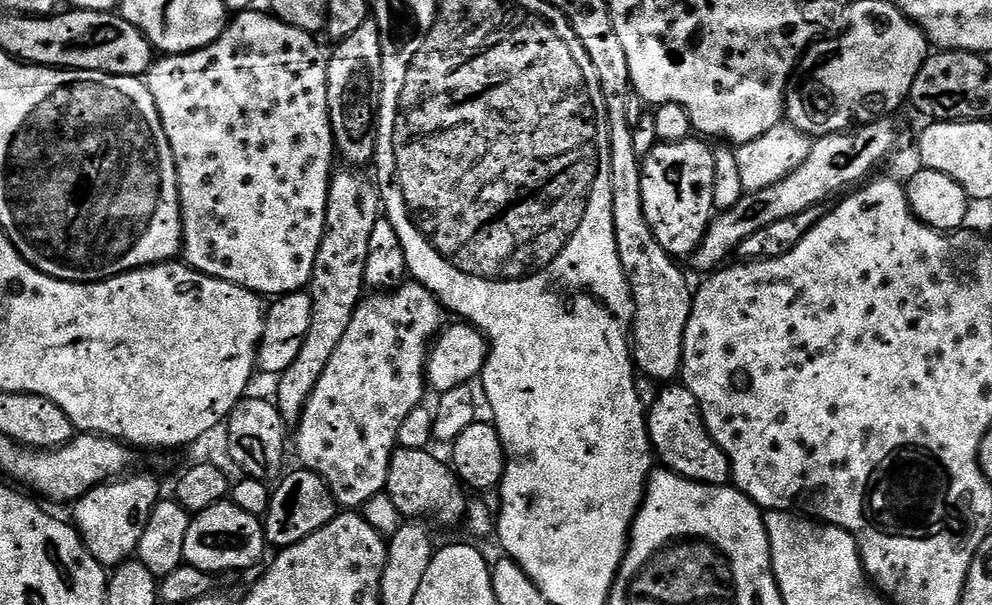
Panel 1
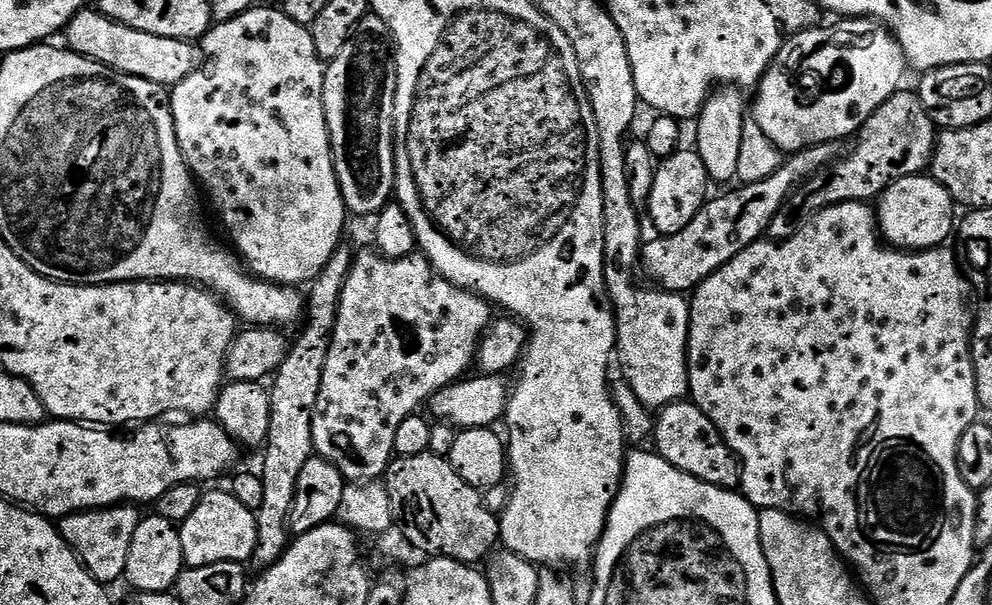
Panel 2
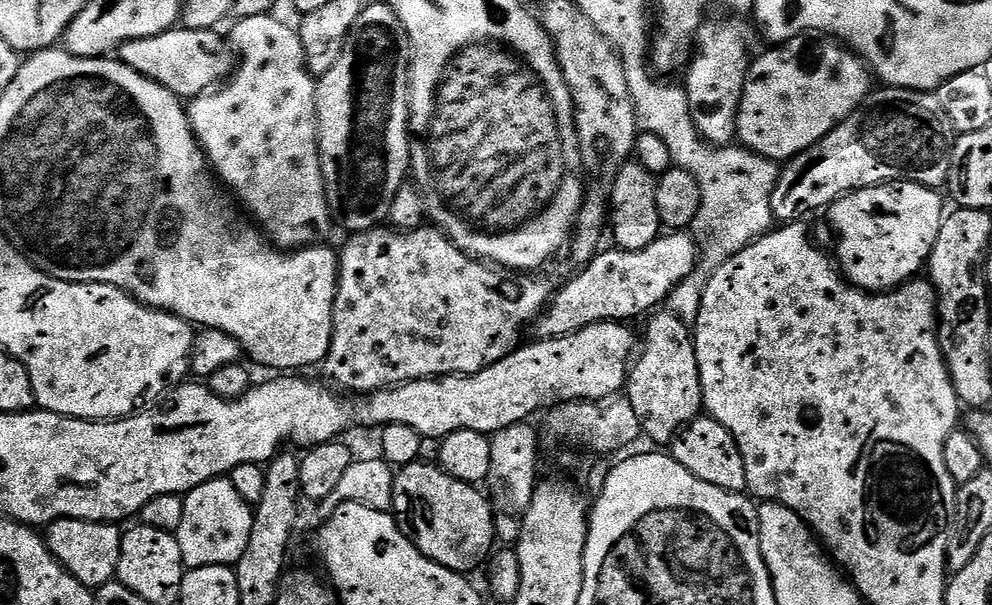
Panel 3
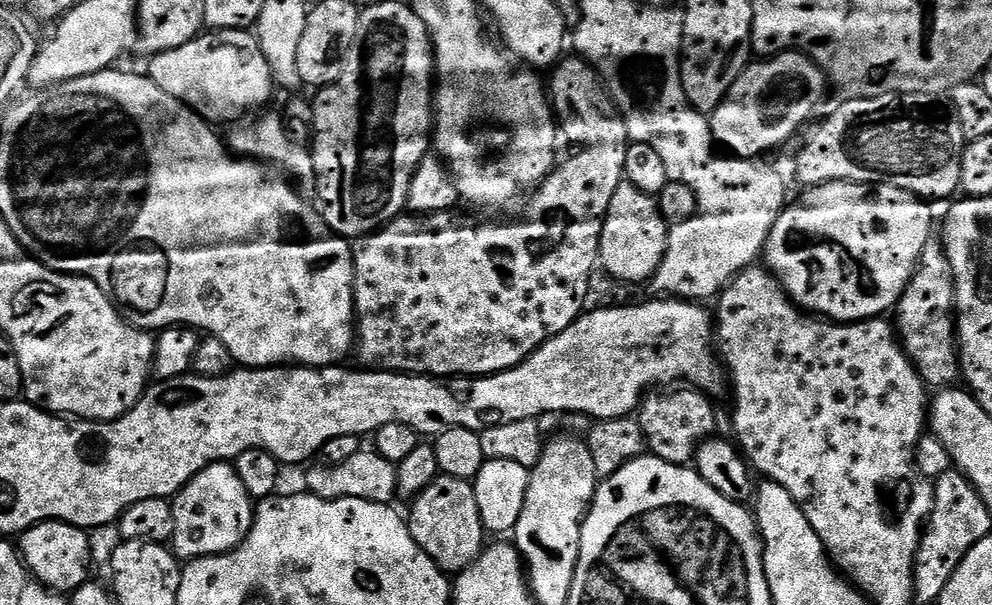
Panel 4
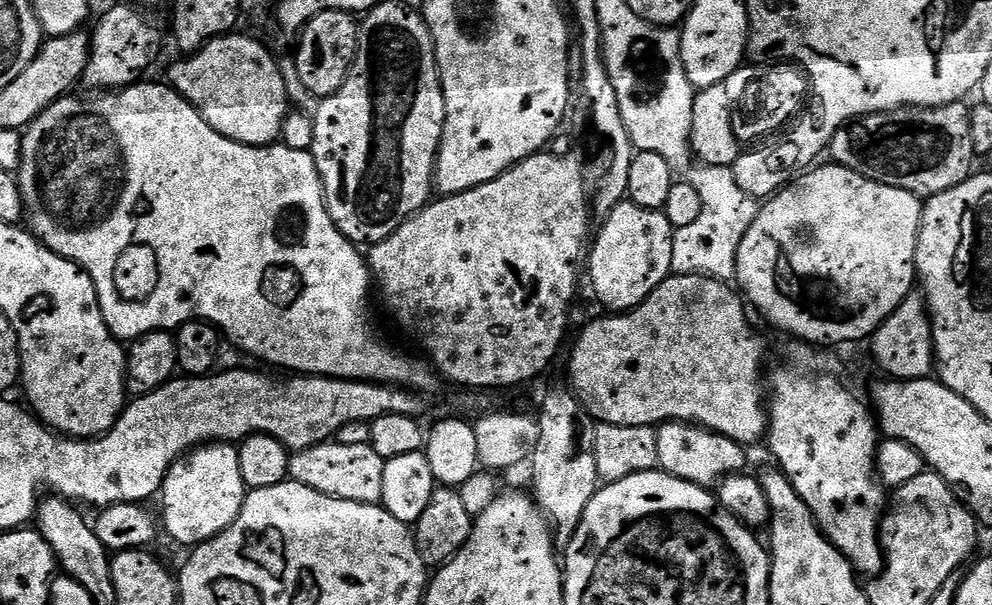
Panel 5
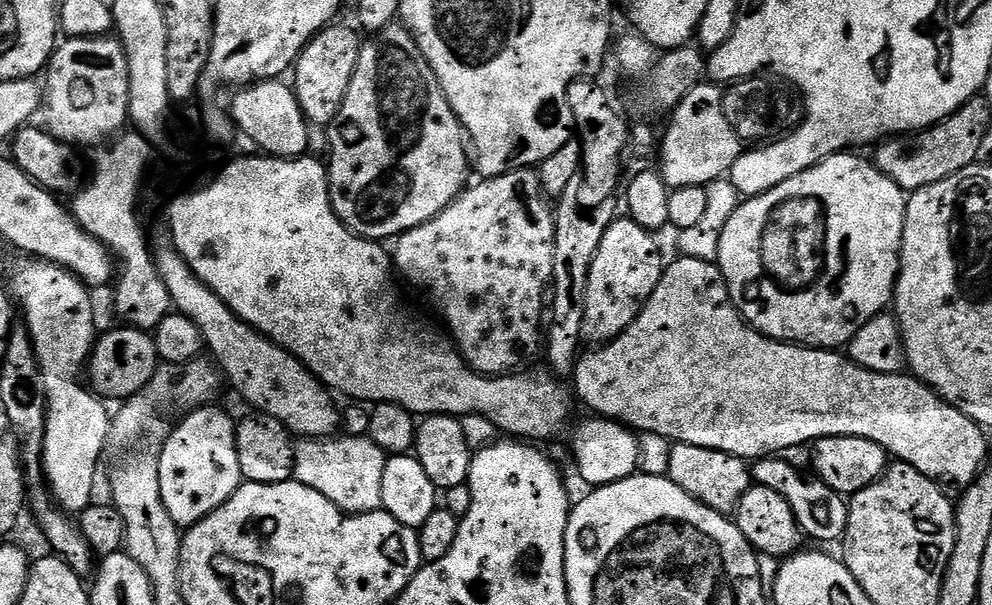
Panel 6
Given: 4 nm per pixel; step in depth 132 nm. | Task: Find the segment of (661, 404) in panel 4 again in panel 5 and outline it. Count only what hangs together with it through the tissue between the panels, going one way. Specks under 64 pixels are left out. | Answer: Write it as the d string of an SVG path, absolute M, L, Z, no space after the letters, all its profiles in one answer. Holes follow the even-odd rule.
M669 422L656 428L659 471L668 472L674 478L698 484L701 488L711 489L719 485L726 476L745 471L744 463L748 456L745 445L734 442L717 432L698 428L694 424Z

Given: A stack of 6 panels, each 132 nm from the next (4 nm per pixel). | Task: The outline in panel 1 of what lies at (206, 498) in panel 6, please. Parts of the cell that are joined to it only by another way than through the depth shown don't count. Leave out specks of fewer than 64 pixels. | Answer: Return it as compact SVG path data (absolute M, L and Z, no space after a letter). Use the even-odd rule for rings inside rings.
M221 502L205 512L195 513L192 524L186 530L185 561L203 572L219 574L252 568L263 558L264 550L266 543L261 517L246 514L246 510L238 510L238 506L231 502Z

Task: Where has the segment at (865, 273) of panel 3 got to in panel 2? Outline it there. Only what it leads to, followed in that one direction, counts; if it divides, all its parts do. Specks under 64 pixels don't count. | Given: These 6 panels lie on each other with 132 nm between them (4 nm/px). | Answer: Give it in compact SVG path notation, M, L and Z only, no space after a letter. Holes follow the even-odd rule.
M921 174L907 176L898 182L894 182L878 197L878 231L891 247L901 250L923 252L925 248L938 248L945 243L948 235L953 235L952 208L954 201L952 195L946 191L931 175Z

